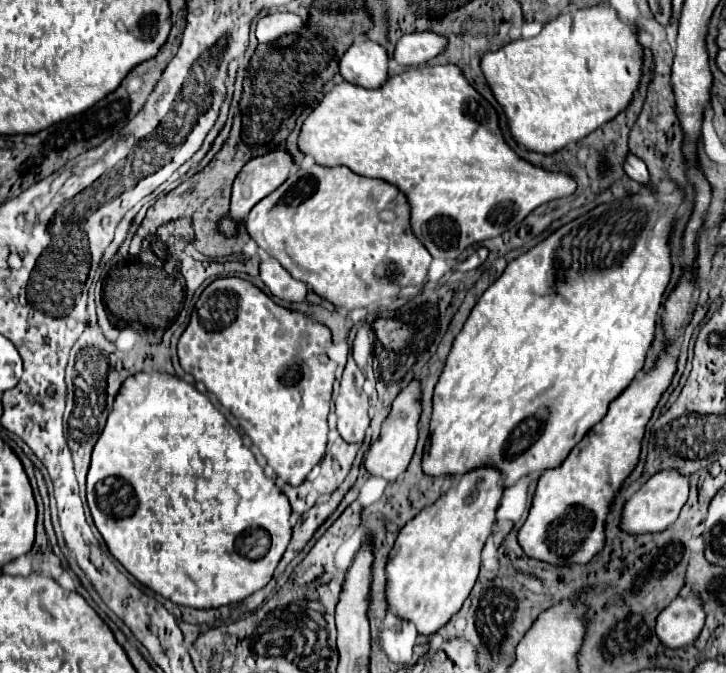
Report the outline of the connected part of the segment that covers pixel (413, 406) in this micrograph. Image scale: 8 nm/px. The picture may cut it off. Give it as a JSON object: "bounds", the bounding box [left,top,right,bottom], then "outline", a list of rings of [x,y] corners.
{"bounds":[365,377,423,481],"outline":[[[415,377],[395,397],[391,413],[383,421],[379,441],[373,443],[373,447],[369,449],[369,453],[365,457],[365,467],[367,467],[367,471],[371,475],[379,475],[379,477],[385,477],[387,481],[395,481],[401,473],[405,473],[405,469],[407,469],[407,465],[409,465],[409,461],[413,457],[415,445],[417,445],[417,425],[419,425],[421,411],[423,411],[421,409],[421,393],[423,393],[421,391],[421,381],[419,381],[419,377]]]}

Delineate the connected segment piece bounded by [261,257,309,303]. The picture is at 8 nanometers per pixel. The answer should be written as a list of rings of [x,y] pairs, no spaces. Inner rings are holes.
[[[263,257],[261,261],[261,281],[269,287],[269,291],[287,301],[287,303],[305,303],[307,301],[307,285],[289,277],[289,273],[271,257]]]

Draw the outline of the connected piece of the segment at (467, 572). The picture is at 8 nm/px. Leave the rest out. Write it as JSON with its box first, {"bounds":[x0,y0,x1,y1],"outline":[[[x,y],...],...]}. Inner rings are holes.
{"bounds":[387,465,503,633],"outline":[[[481,465],[459,477],[433,505],[427,505],[401,529],[389,555],[387,601],[401,619],[415,623],[419,633],[435,633],[469,597],[481,565],[481,551],[491,535],[503,497],[503,475],[493,465]]]}

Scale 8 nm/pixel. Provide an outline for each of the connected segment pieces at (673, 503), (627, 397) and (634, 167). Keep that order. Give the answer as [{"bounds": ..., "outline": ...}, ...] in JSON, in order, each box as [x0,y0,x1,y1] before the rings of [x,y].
[{"bounds":[619,469,689,535],"outline":[[[673,469],[655,473],[623,507],[619,529],[627,535],[645,535],[645,533],[661,533],[665,531],[679,515],[689,495],[689,483],[683,475]]]},{"bounds":[519,347,675,565],"outline":[[[669,347],[643,381],[633,381],[617,401],[609,405],[607,415],[589,429],[559,467],[541,473],[529,517],[519,531],[519,543],[529,557],[555,565],[587,563],[603,549],[603,527],[609,505],[623,479],[637,465],[643,429],[661,393],[669,387],[673,373],[675,359]]]},{"bounds":[623,153,649,183],"outline":[[[627,153],[625,161],[623,161],[623,171],[627,173],[627,177],[635,179],[637,183],[647,183],[649,181],[649,171],[647,171],[645,163],[639,157],[635,157],[633,153]]]}]

